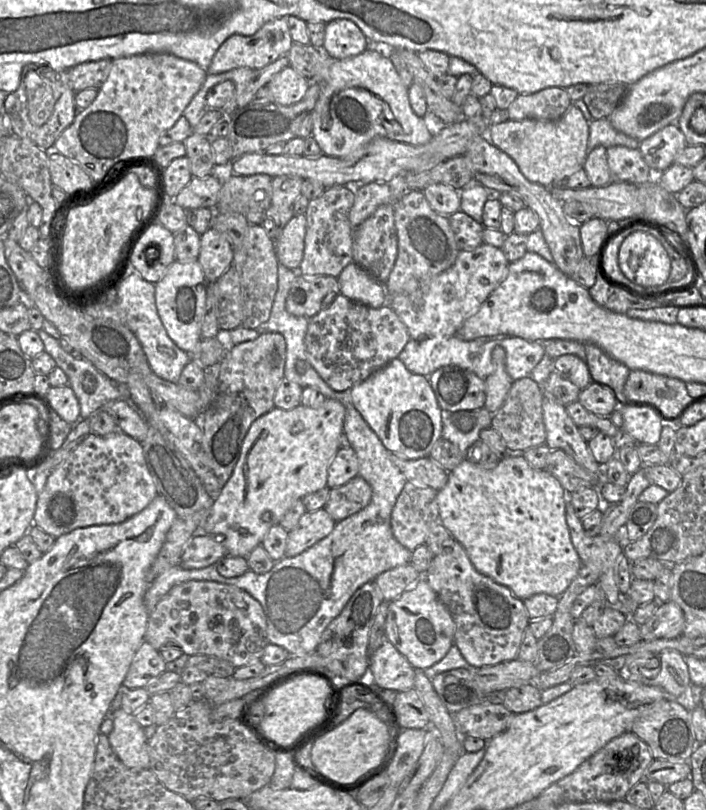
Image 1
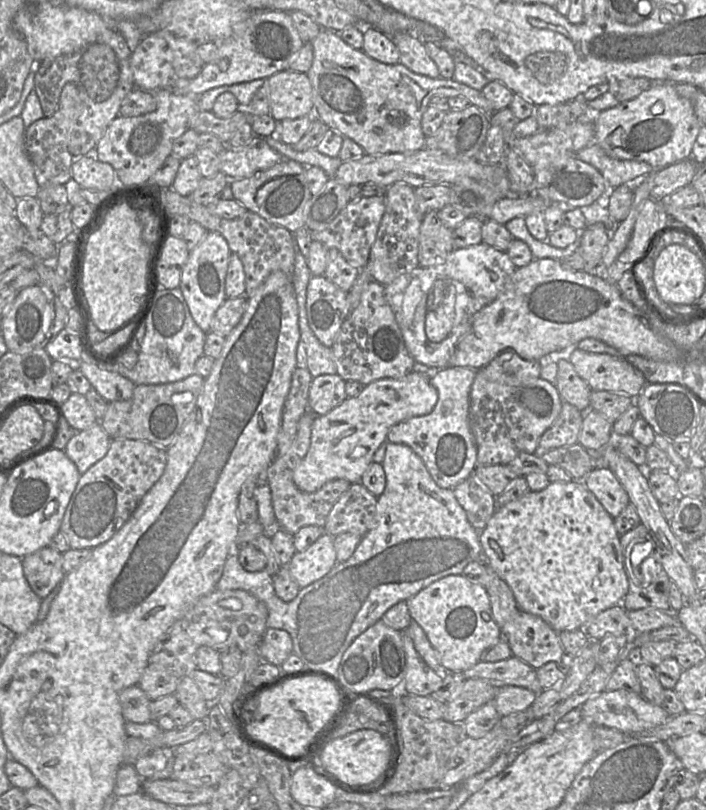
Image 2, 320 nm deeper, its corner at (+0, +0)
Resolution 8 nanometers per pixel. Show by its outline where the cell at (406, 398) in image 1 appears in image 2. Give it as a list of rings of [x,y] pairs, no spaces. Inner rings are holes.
[[[445,367],[430,373],[430,384],[438,393],[433,411],[392,426],[387,441],[410,447],[423,461],[435,483],[452,489],[467,479],[477,466],[477,448],[469,424],[469,395],[479,369]]]

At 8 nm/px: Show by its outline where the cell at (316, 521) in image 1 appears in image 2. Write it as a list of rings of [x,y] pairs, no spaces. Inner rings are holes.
[[[325,532],[306,550],[301,552],[296,551],[290,562],[287,565],[282,565],[282,566],[287,566],[288,570],[290,571],[295,581],[298,583],[299,587],[304,588],[310,585],[311,583],[324,577],[327,573],[331,571],[331,569],[336,565],[336,563],[337,563],[337,557],[336,557],[333,536]]]

